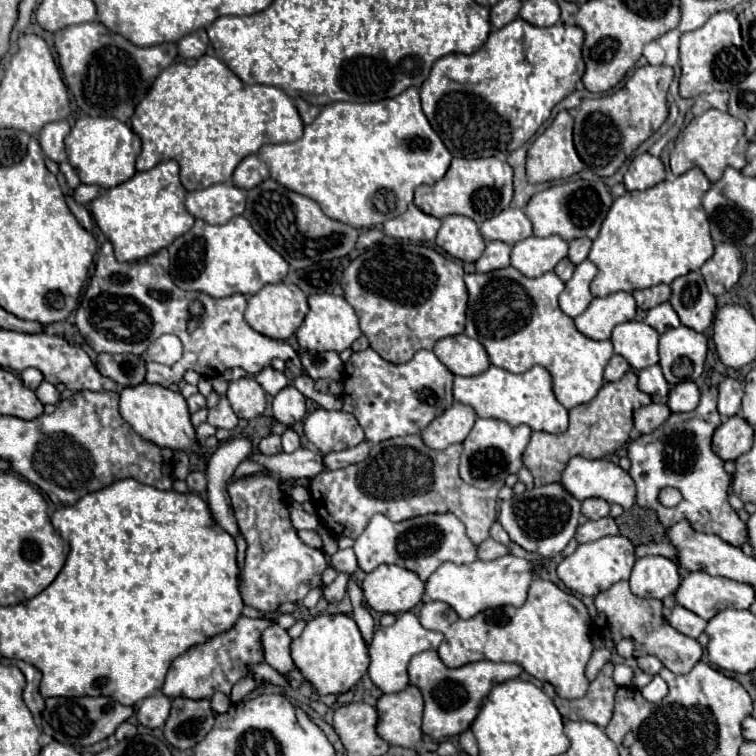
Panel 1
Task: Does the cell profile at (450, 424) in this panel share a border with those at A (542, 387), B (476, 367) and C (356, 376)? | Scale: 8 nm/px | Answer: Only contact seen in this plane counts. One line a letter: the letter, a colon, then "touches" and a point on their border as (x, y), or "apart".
A: touches (468, 405)
B: apart
C: touches (437, 417)

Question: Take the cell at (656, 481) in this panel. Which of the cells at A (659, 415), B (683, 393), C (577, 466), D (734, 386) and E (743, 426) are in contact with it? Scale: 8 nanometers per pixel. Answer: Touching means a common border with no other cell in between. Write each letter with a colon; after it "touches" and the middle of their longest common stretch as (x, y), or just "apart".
A: touches (656, 428)
B: touches (693, 409)
C: touches (634, 485)
D: touches (717, 403)
E: touches (711, 443)

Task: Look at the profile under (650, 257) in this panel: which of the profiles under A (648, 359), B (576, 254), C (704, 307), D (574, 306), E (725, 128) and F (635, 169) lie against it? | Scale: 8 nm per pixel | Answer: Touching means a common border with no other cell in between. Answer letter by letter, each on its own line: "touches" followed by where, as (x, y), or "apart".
A: apart
B: touches (590, 249)
C: touches (684, 275)
D: touches (594, 276)
E: touches (700, 169)
F: touches (645, 189)

